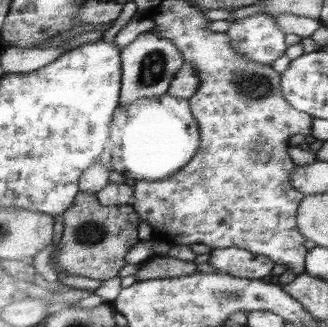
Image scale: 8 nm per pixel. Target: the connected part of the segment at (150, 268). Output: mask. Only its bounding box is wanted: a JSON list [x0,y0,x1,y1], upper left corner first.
[136,256,197,280]

